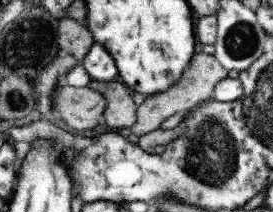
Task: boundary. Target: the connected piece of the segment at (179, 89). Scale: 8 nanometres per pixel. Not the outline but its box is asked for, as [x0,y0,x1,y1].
[130,51,228,137]

